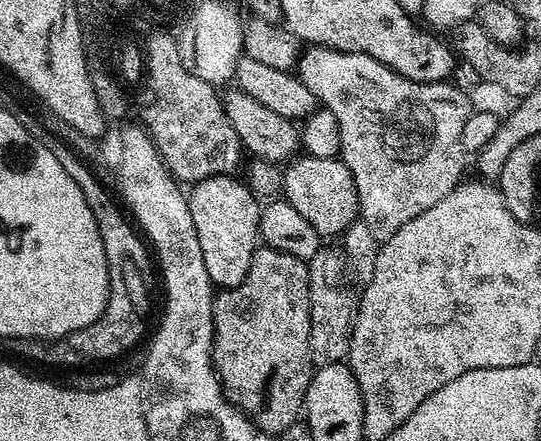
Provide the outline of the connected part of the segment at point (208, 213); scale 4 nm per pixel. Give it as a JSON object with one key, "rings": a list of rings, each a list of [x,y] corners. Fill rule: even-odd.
{"rings":[[[228,174],[195,182],[191,190],[194,191],[189,191],[188,197],[192,224],[196,224],[196,240],[200,240],[200,252],[204,252],[204,268],[208,268],[210,281],[218,288],[238,286],[244,276],[248,276],[252,256],[260,245],[259,199],[247,188],[245,181]]]}

